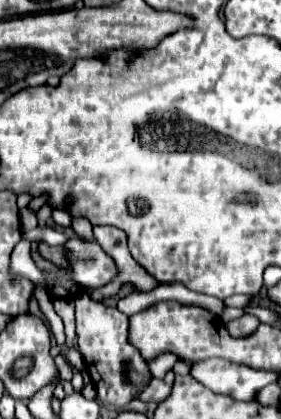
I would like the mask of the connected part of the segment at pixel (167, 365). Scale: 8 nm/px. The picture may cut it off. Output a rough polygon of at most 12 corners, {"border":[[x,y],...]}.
{"border":[[170,353],[150,361],[152,375],[162,377],[172,369],[176,357]]}

